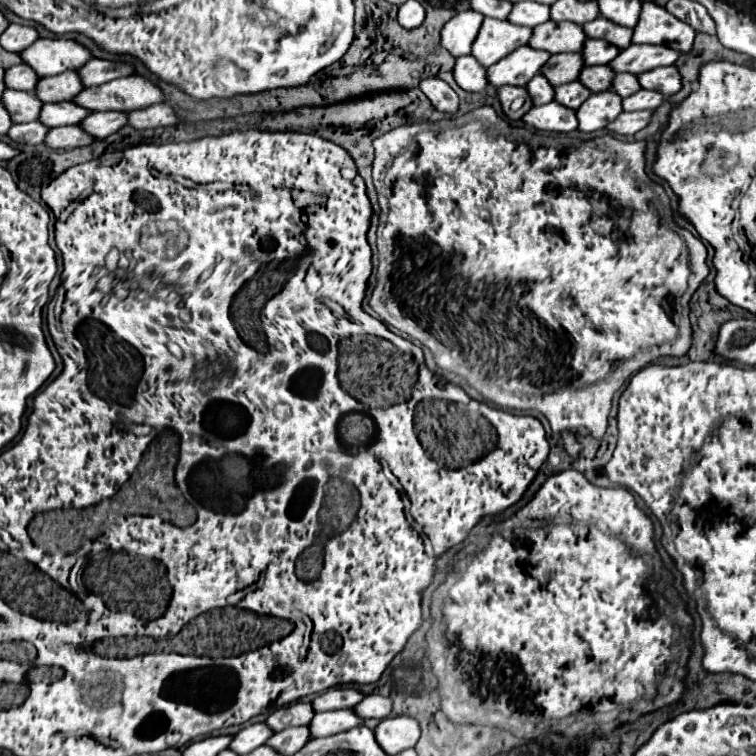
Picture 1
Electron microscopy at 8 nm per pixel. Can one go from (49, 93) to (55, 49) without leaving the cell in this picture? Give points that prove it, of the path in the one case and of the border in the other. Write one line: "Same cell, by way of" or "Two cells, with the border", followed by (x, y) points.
Two cells, with the border (41, 78), (59, 75), (60, 73), (65, 73), (67, 70), (78, 71)

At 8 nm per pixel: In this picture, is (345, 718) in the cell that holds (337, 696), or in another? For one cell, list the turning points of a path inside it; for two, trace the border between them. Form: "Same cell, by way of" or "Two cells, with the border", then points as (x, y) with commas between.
Two cells, with the border (315, 712), (326, 712), (331, 710), (353, 708)

